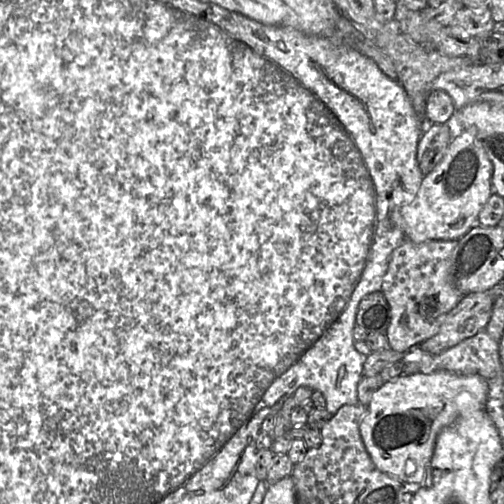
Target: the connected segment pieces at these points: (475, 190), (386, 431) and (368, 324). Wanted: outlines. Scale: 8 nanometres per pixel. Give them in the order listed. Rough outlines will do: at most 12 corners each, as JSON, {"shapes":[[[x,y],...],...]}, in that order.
{"shapes":[[[465,129],[402,208],[406,239],[460,239],[494,193]],[[448,371],[400,376],[360,423],[371,460],[430,486],[437,437],[486,409],[488,380]],[[382,291],[365,296],[356,324],[386,334],[390,308]]]}

